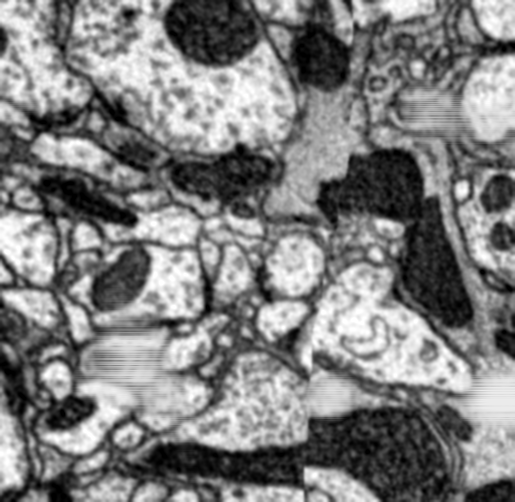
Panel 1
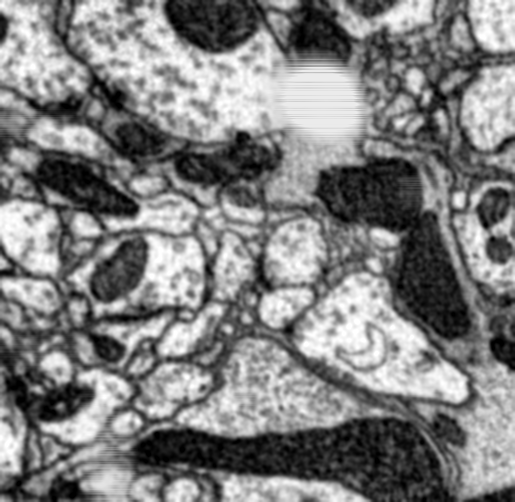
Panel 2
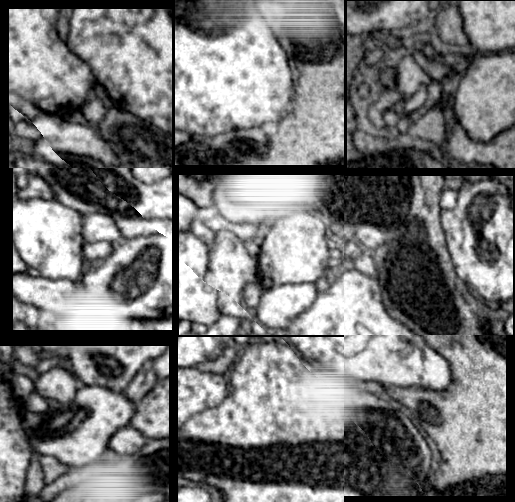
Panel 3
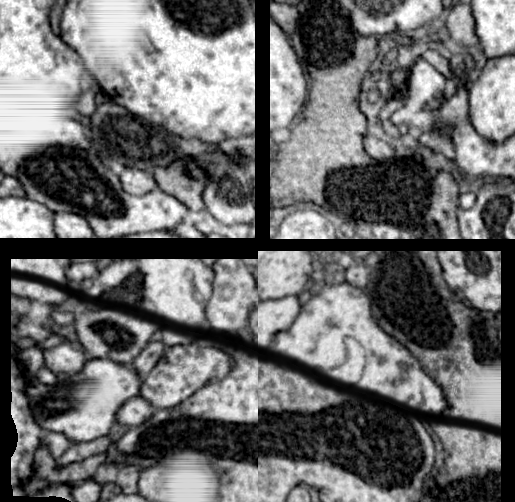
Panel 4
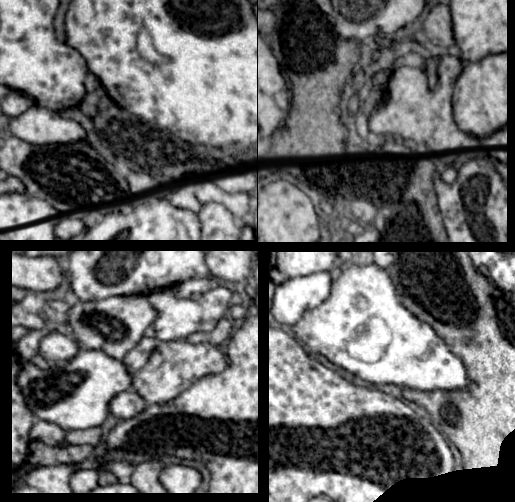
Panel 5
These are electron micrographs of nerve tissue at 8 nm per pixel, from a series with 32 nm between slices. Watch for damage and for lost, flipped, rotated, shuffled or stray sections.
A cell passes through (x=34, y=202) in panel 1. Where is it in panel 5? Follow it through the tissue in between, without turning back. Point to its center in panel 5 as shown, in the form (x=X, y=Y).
(x=11, y=185)

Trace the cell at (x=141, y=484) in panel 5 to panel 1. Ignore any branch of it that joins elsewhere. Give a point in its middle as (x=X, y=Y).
(x=150, y=499)

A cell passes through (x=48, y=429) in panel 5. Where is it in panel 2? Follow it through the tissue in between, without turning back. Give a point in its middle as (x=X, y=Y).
(x=53, y=451)

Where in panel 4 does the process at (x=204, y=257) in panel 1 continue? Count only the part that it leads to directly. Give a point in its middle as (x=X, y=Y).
(x=188, y=231)

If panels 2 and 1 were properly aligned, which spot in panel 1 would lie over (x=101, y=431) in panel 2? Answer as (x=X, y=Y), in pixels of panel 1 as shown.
(x=99, y=443)

